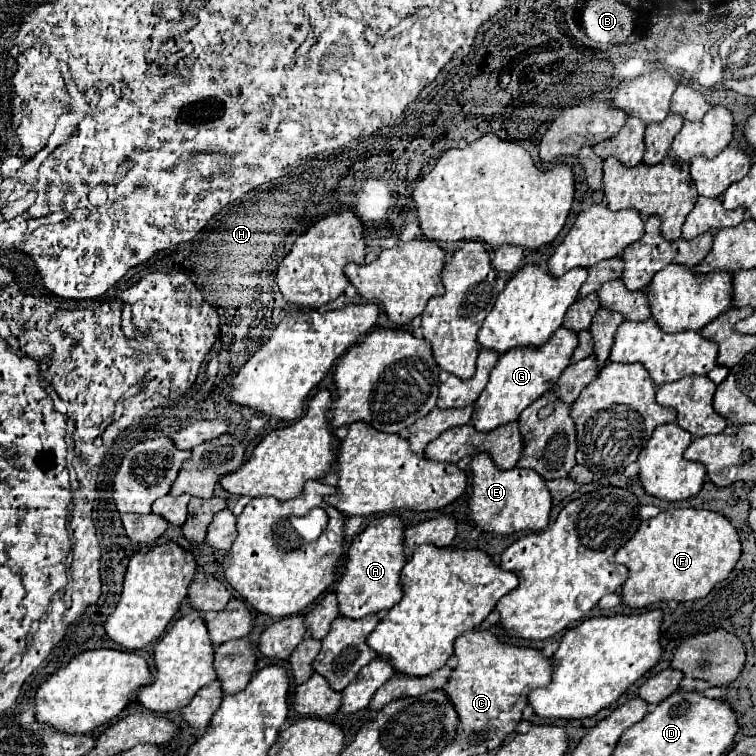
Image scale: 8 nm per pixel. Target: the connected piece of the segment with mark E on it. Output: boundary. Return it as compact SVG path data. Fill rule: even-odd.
M479 452L473 456L469 464L471 472L471 484L473 484L473 496L469 498L469 518L473 520L473 500L475 500L475 524L481 526L485 532L493 534L513 534L519 530L533 530L539 532L547 526L549 514L551 514L551 492L545 486L545 480L531 470L531 468L509 468L501 470L497 468L495 460L489 452Z

